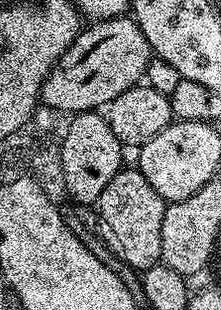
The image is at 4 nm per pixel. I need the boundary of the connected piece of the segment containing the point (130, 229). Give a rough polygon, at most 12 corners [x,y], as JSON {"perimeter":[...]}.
{"perimeter":[[124,167],[97,201],[99,235],[136,270],[161,260],[161,194]]}

